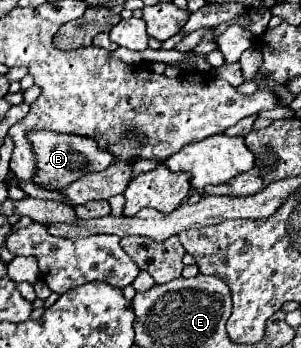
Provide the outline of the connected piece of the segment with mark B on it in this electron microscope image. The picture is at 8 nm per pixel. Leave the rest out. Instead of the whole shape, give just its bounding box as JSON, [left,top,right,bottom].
[27,132,113,190]

